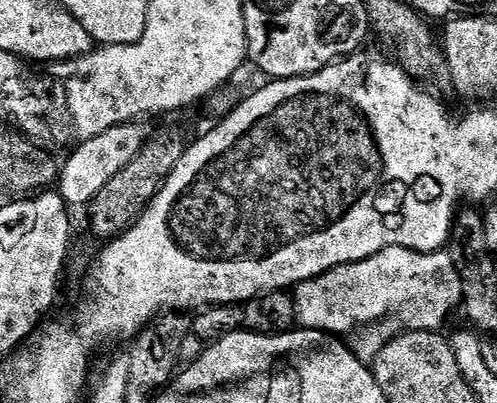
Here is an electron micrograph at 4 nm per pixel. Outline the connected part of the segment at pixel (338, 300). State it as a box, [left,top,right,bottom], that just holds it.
[295,247,463,363]

